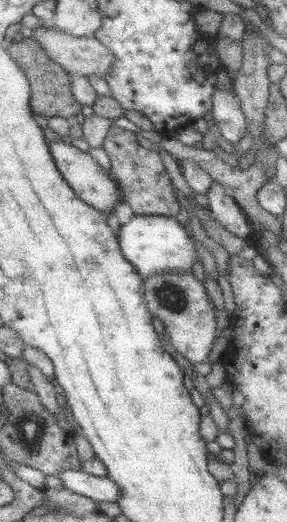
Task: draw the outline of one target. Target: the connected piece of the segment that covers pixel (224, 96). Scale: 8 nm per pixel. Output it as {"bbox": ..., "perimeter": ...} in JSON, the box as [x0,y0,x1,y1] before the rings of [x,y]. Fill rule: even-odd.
{"bbox":[209,90,247,144],"perimeter":[[[217,90],[217,92],[211,94],[210,99],[211,114],[209,120],[219,129],[221,138],[231,144],[237,143],[240,138],[243,138],[247,134],[246,122],[243,112],[241,112],[241,106],[239,106],[239,99],[231,90]]]}

